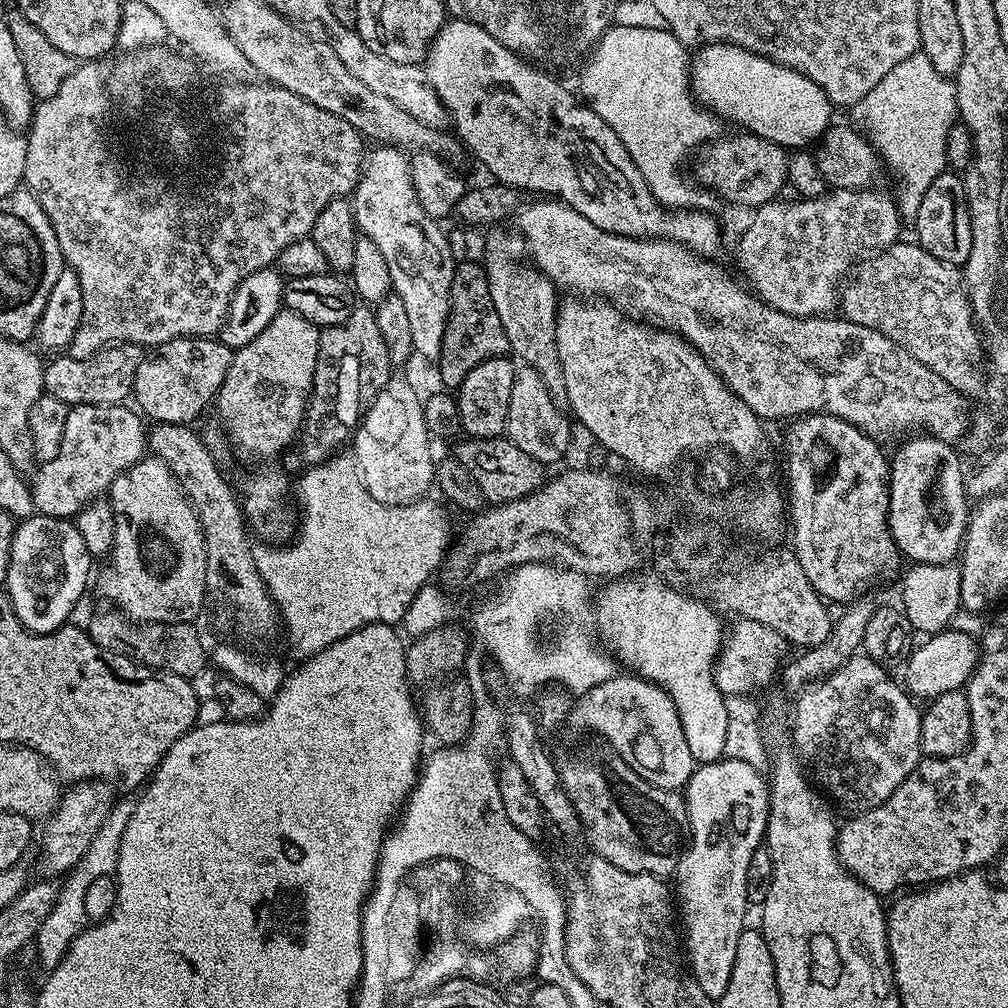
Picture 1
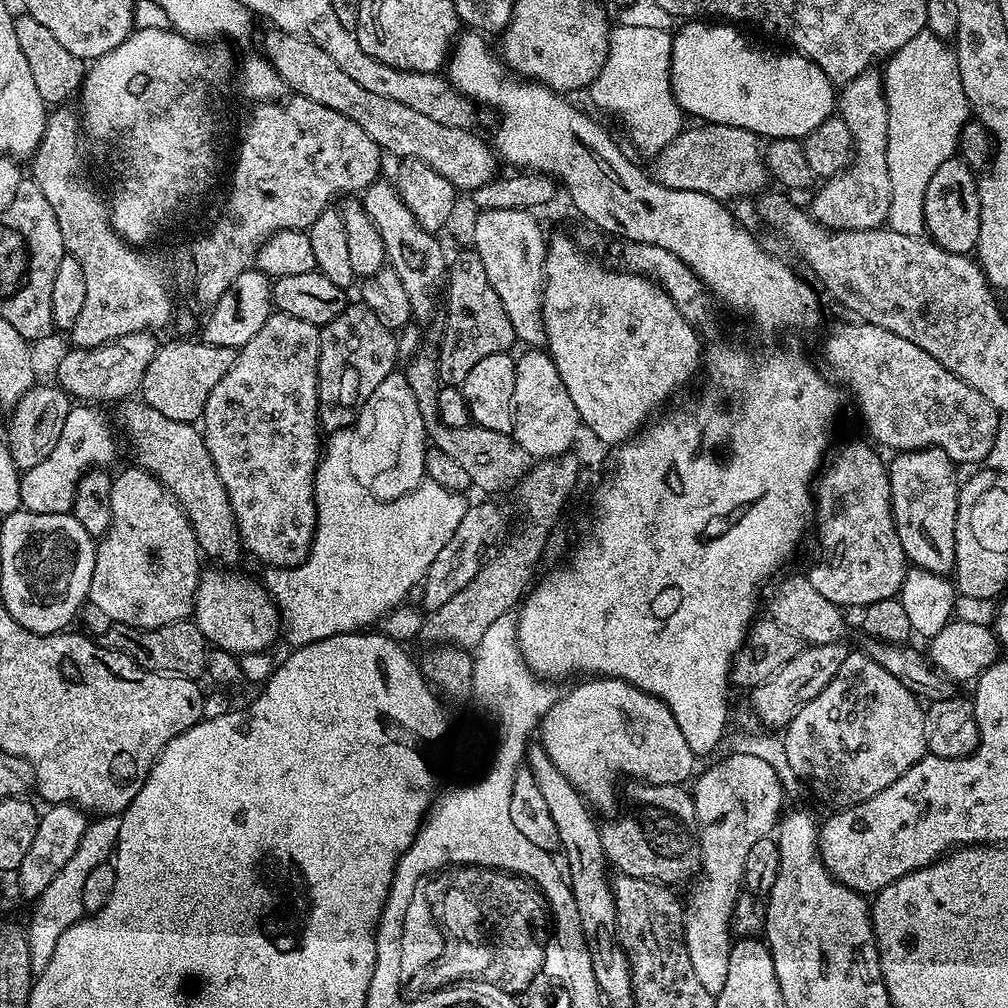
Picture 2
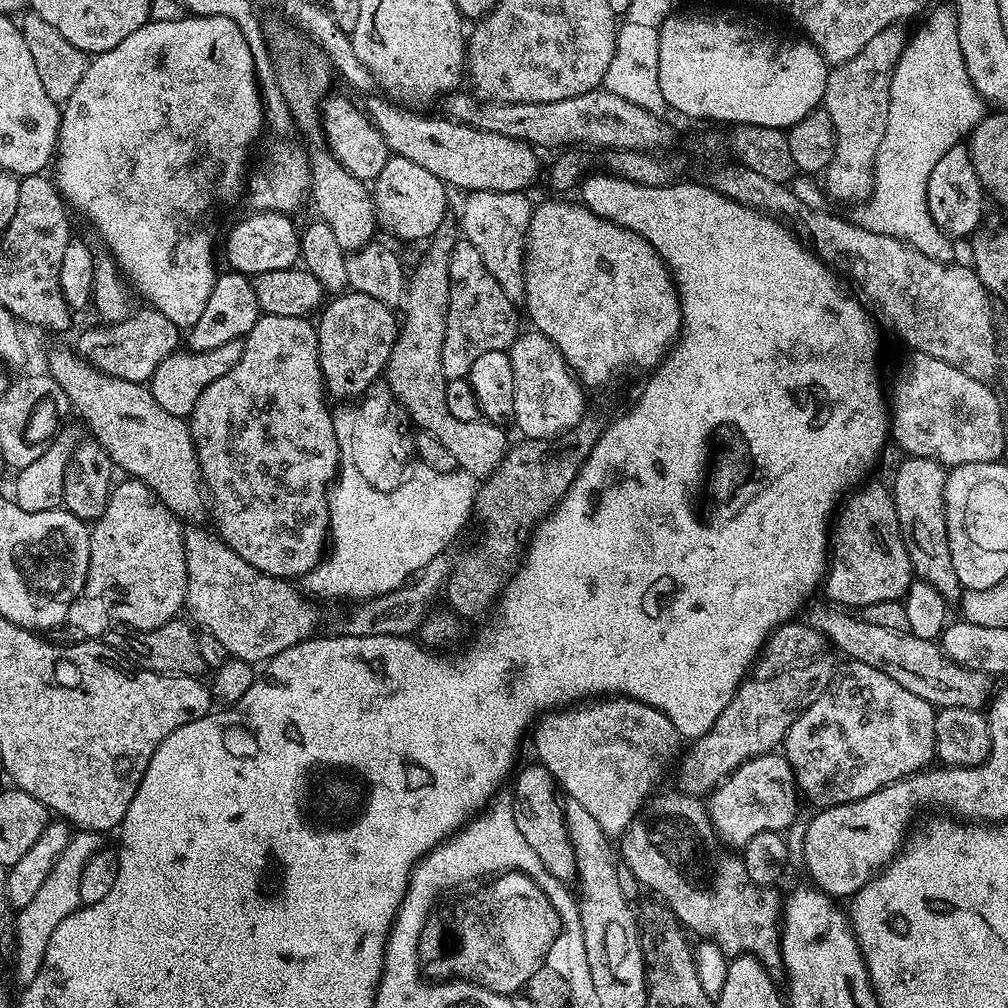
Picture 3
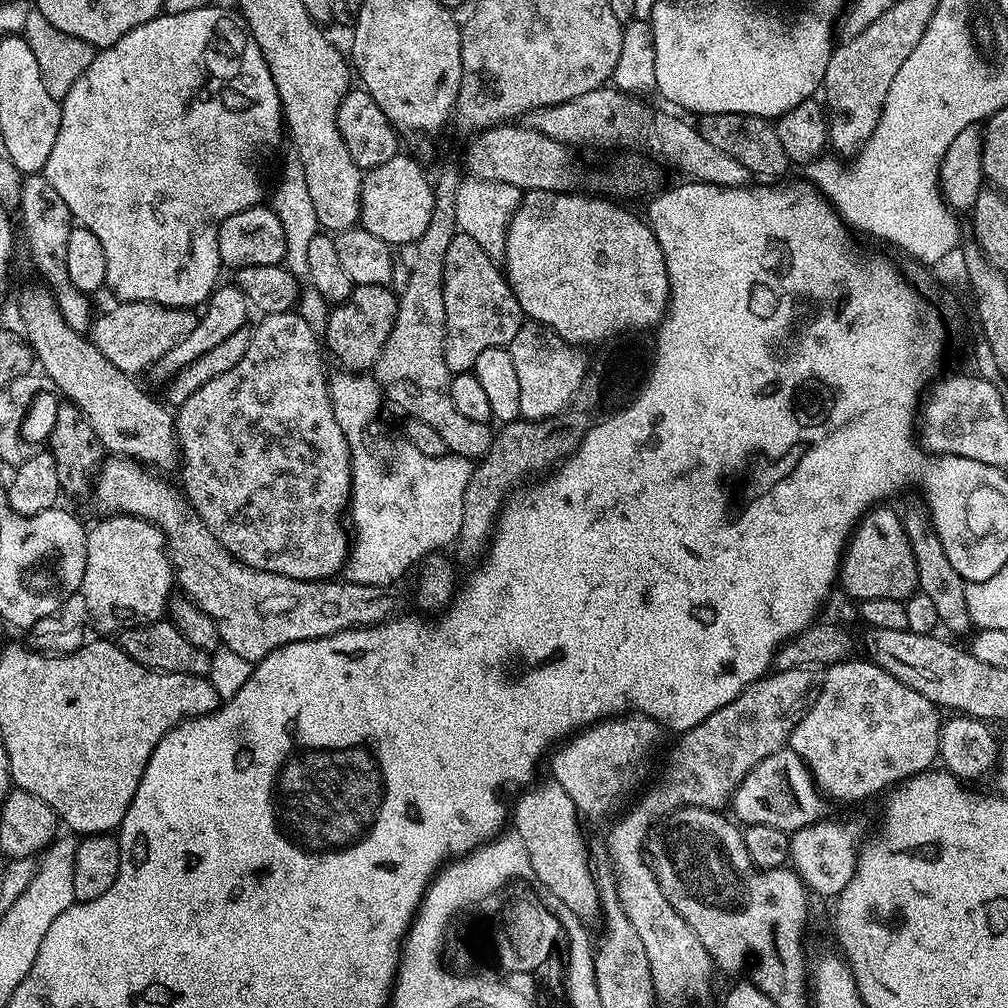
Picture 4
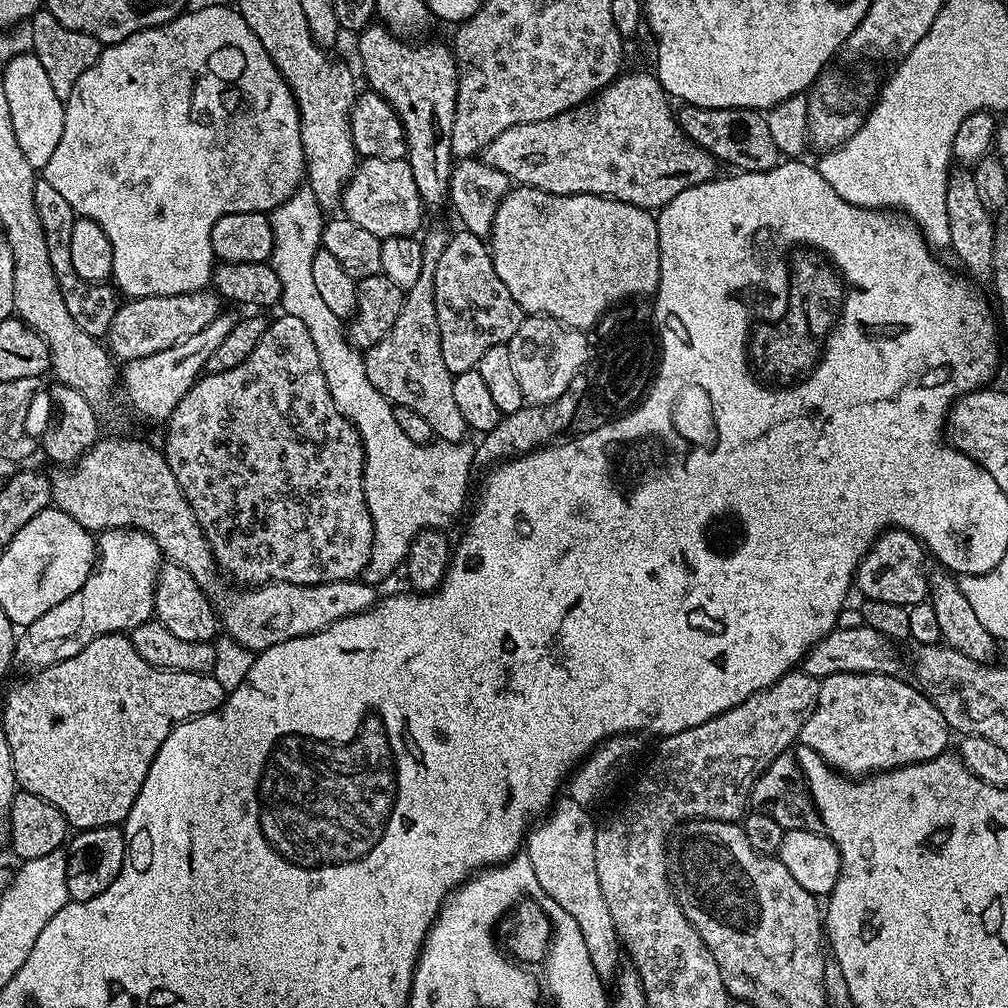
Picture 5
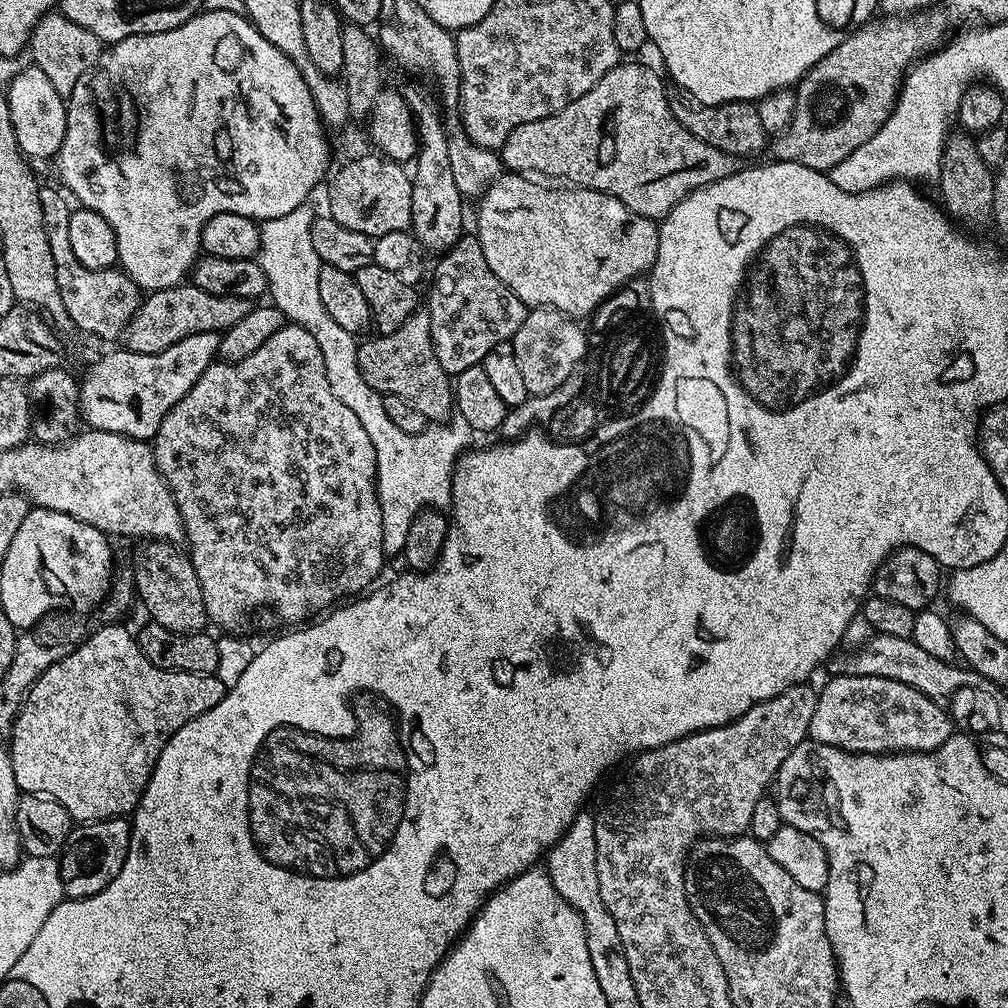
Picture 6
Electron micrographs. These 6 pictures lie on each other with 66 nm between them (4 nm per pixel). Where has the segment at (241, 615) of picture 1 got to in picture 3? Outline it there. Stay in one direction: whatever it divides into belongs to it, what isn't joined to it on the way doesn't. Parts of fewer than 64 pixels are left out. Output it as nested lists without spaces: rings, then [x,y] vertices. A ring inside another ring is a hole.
[[[56,348],[49,354],[46,372],[58,382],[69,405],[76,407],[77,414],[84,419],[83,427],[92,431],[91,439],[100,443],[119,471],[121,468],[131,479],[141,480],[177,518],[192,526],[203,525],[210,516],[210,501],[200,476],[189,421],[162,410],[144,384],[108,376],[68,348]]]

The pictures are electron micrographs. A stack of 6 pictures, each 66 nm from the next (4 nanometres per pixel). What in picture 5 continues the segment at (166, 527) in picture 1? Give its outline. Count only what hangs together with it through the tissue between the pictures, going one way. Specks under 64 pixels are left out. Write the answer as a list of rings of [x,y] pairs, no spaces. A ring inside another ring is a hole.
[[[111,528],[99,533],[96,540],[96,564],[92,573],[86,578],[78,593],[78,607],[83,611],[80,623],[81,632],[90,632],[92,639],[105,636],[108,633],[127,633],[153,617],[154,590],[156,575],[160,572],[162,553],[159,546],[146,534],[137,528]]]

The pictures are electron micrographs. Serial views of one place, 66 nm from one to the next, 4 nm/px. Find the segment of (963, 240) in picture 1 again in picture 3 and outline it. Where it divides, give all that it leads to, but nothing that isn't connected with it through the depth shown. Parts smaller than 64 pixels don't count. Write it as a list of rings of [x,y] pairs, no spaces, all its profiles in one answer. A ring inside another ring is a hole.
[[[967,143],[956,144],[934,166],[930,173],[930,182],[926,186],[926,198],[930,218],[944,231],[944,235],[953,238],[971,237],[981,227],[980,219],[984,216],[984,200],[986,193],[978,181],[978,170],[974,170],[974,162],[968,153]],[[956,180],[970,180],[972,184],[956,184]],[[980,224],[980,225],[979,225]]]

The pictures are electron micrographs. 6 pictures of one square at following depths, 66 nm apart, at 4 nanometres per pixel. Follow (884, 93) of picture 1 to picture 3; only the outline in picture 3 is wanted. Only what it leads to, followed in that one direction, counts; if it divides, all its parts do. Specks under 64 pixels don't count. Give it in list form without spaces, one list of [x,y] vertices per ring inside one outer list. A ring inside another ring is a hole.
[[[948,6],[934,8],[927,13],[928,21],[913,36],[911,33],[892,75],[890,114],[886,126],[886,138],[882,138],[882,146],[876,155],[874,194],[855,205],[851,209],[850,216],[858,226],[874,230],[874,234],[886,234],[890,238],[898,238],[914,250],[926,254],[926,258],[934,258],[946,264],[957,259],[956,252],[952,249],[954,240],[953,237],[944,235],[944,231],[930,218],[926,186],[930,182],[930,173],[934,170],[935,164],[942,159],[942,154],[946,154],[946,150],[961,143],[971,133],[974,125],[984,117],[986,101],[974,90],[966,74],[966,62],[962,62],[962,46],[958,44],[958,22],[955,11]]]

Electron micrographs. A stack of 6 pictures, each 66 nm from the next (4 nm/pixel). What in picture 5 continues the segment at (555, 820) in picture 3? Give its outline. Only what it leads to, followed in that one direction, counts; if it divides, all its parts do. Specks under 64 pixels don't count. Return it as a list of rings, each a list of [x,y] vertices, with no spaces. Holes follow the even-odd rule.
[[[570,798],[557,799],[547,815],[537,823],[541,824],[527,833],[526,854],[530,858],[530,866],[534,866],[538,886],[542,886],[544,893],[554,898],[554,902],[558,902],[558,906],[562,906],[562,910],[578,922],[586,951],[590,953],[590,962],[594,962],[594,970],[600,979],[612,982],[622,968],[622,941],[614,926],[610,906],[606,906],[606,897],[602,895],[602,882],[598,882],[598,862],[594,862],[598,824],[592,821],[588,811],[585,805]]]

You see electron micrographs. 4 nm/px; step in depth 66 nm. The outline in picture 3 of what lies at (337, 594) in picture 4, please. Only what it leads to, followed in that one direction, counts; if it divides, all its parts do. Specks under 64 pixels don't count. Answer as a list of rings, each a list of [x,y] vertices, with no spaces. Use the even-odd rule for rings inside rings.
[[[204,526],[184,528],[184,603],[186,612],[193,616],[191,619],[207,635],[218,638],[226,646],[229,657],[260,666],[317,631],[317,605],[297,585],[297,589],[292,585],[295,583],[258,571],[246,558],[234,554],[215,531],[206,529]],[[447,555],[434,558],[424,567],[411,582],[403,588],[375,596],[369,600],[353,603],[348,612],[340,620],[339,635],[342,636],[407,636],[419,633],[420,623],[429,615],[432,599],[445,591],[453,568],[453,561]]]

